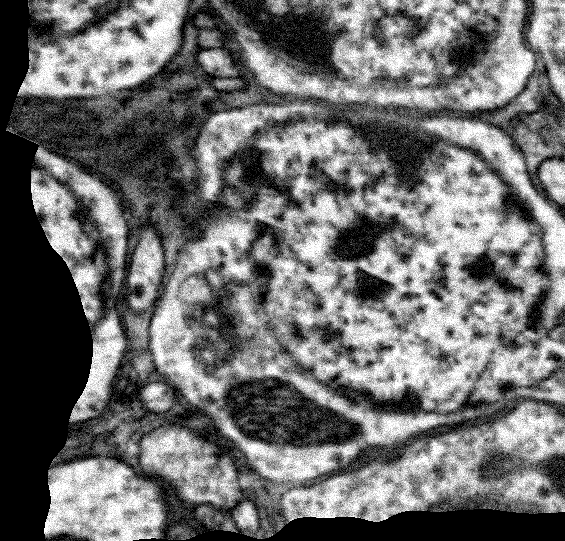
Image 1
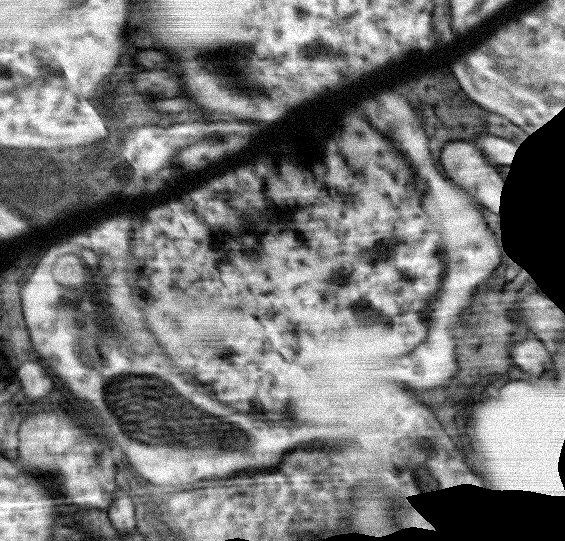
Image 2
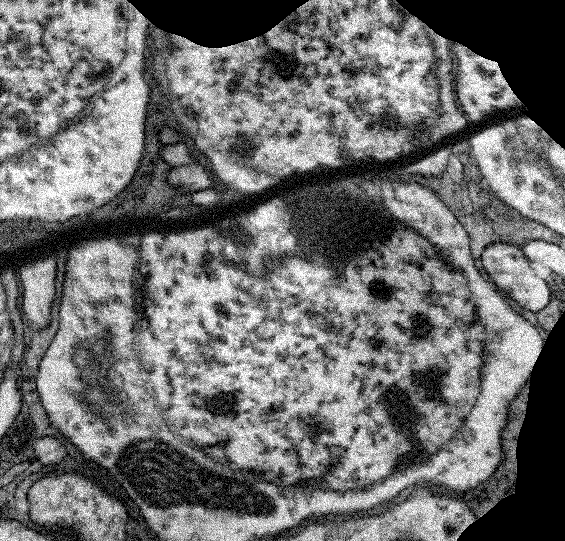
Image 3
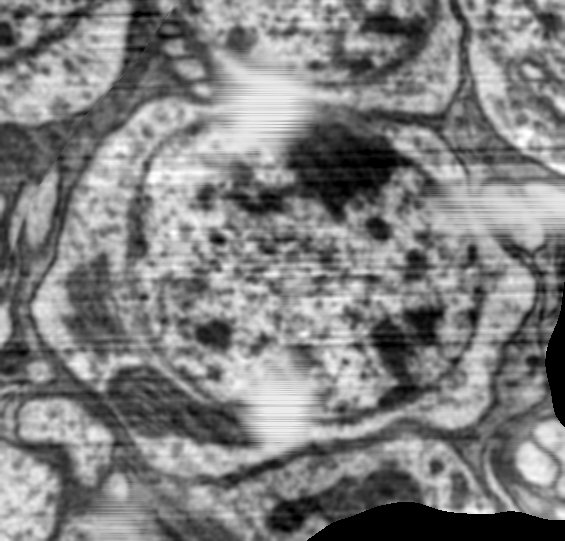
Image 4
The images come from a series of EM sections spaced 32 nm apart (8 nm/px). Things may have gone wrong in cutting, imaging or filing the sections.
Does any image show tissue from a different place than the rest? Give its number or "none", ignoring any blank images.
none

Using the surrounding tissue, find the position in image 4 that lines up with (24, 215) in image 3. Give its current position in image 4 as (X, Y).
(1, 120)

